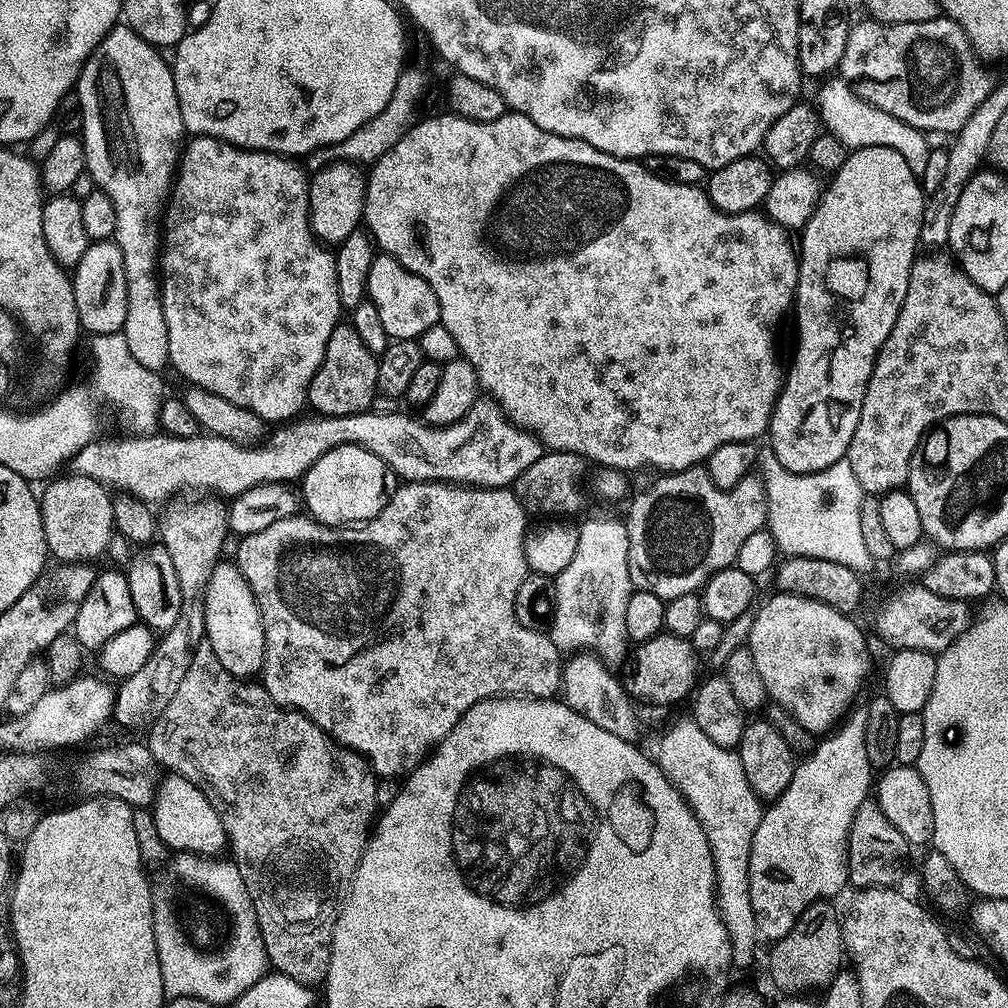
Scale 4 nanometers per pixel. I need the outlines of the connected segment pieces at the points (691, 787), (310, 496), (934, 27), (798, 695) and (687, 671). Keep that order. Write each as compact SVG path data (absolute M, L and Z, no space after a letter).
M684 718L672 724L660 740L660 749L654 752L654 759L673 787L680 792L688 808L695 814L712 851L712 861L716 867L716 908L728 931L732 947L732 962L737 969L744 968L756 956L758 933L754 922L754 906L750 906L750 846L754 842L754 830L762 815L762 801L754 794L750 782L746 782L746 770L742 770L739 751L718 746L698 727L698 722Z
M357 444L338 446L322 454L322 458L318 458L318 462L314 462L314 466L310 466L308 473L302 477L303 507L307 515L319 524L355 526L365 520L372 520L384 508L389 491L388 476L388 465L382 462L382 458L370 454L370 450Z
M941 14L930 22L906 22L905 24L879 24L877 20L863 18L851 25L846 38L846 50L842 50L839 79L851 85L858 98L870 106L885 111L921 130L933 128L936 132L959 132L961 126L986 102L992 92L994 80L984 73L985 65L978 59L971 42L966 38L962 26Z
M772 594L772 597L764 605L762 604L755 609L754 626L750 626L750 634L748 635L746 647L750 650L750 654L754 654L754 666L758 666L758 674L762 674L762 682L766 686L769 697L784 706L785 710L794 719L797 719L806 730L813 734L831 733L849 715L850 709L853 707L851 704L855 702L856 695L859 694L860 687L863 686L864 679L868 676L868 644L864 641L863 630L852 621L853 617L851 615L834 610L830 606L826 606L822 602L811 600L810 598Z
M661 634L650 638L644 644L635 645L634 655L630 660L632 669L629 670L628 677L623 677L622 683L633 701L641 705L676 704L684 699L687 701L698 684L696 675L700 672L699 659L701 660L701 657L692 645L691 639Z

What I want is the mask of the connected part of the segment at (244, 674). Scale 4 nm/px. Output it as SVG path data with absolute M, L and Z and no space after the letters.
M212 582L205 590L205 637L207 647L237 678L259 677L264 666L264 627L260 607L243 582L217 584Z

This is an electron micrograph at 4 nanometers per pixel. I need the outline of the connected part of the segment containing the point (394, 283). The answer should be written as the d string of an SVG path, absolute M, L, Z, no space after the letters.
M387 254L377 255L370 266L367 299L378 306L378 314L382 317L382 326L386 326L386 334L392 340L419 341L420 335L430 326L440 323L440 307L434 290L418 274L406 270L397 262L396 257Z

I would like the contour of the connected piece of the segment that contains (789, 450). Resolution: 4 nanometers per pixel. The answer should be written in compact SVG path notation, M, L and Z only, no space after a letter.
M866 146L865 148L857 148L849 151L846 162L842 165L837 172L831 177L832 181L827 181L826 187L823 189L820 201L816 204L814 214L809 220L804 223L804 227L798 236L798 259L800 262L800 273L798 274L798 286L796 287L796 298L794 301L794 317L796 316L796 357L792 360L792 368L787 369L784 377L784 386L780 390L780 397L776 400L776 405L772 411L772 417L768 423L768 431L766 433L766 440L769 440L770 450L778 458L778 462L782 462L782 466L786 470L791 472L797 472L798 474L810 474L811 472L821 472L826 470L830 466L834 466L834 462L845 459L848 454L848 447L850 446L850 438L854 438L854 430L858 430L858 418L862 414L862 402L866 398L866 386L870 382L870 374L874 370L874 362L878 358L878 354L882 350L882 346L886 342L886 338L890 338L890 330L894 330L894 322L898 322L898 310L902 310L902 302L906 298L906 286L910 282L910 270L912 269L912 263L918 258L918 245L920 244L920 227L922 226L922 210L924 209L924 202L926 199L926 193L918 179L914 174L914 170L907 165L906 159L890 146Z

